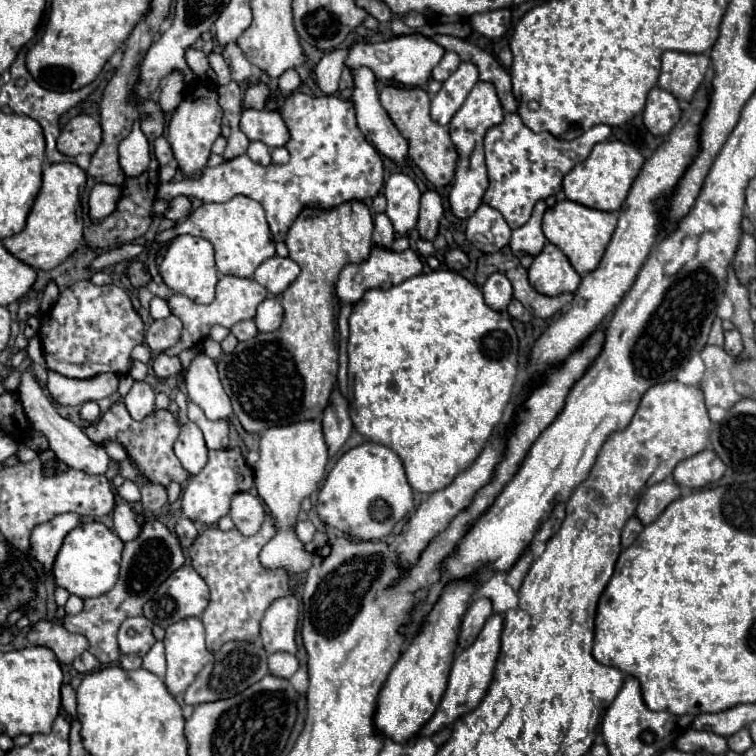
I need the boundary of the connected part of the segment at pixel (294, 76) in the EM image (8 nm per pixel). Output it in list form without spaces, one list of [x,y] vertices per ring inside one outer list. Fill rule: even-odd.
[[[288,69],[288,71],[280,77],[278,91],[284,93],[284,95],[288,95],[288,93],[292,93],[298,85],[300,85],[300,77],[298,77],[298,73],[296,73],[294,69]]]

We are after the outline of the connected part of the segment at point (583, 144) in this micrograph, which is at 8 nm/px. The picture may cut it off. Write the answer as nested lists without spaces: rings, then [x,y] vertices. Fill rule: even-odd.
[[[506,113],[500,125],[488,129],[484,137],[484,151],[486,151],[486,165],[488,165],[488,179],[490,185],[482,197],[482,203],[498,209],[510,229],[522,227],[534,209],[534,203],[546,199],[560,191],[562,177],[580,161],[584,161],[592,147],[600,141],[610,137],[608,125],[594,125],[584,135],[572,141],[560,141],[550,133],[534,133],[530,131],[518,113]]]

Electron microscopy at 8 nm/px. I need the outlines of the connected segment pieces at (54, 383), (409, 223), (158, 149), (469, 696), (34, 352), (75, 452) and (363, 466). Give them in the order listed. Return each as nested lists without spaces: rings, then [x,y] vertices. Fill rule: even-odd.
[[[48,369],[48,391],[60,405],[78,405],[98,401],[118,389],[120,377],[116,373],[100,373],[90,379],[70,379]]]
[[[392,173],[384,183],[384,195],[388,201],[386,215],[390,217],[396,233],[406,235],[418,221],[418,185],[406,173]]]
[[[158,137],[158,139],[154,141],[154,153],[156,153],[156,159],[160,161],[160,165],[168,165],[168,163],[174,159],[172,149],[170,149],[166,137]]]
[[[492,615],[486,621],[486,625],[482,627],[482,631],[476,637],[476,641],[470,647],[466,647],[454,659],[452,669],[450,669],[450,677],[448,677],[450,685],[448,685],[448,689],[446,689],[446,693],[442,697],[442,703],[436,709],[436,713],[432,715],[432,719],[422,727],[418,737],[430,737],[430,735],[438,733],[440,729],[452,725],[458,717],[462,717],[462,715],[474,711],[474,707],[478,707],[478,703],[484,699],[484,695],[488,691],[488,685],[490,685],[490,679],[492,679],[494,663],[496,663],[496,657],[498,657],[498,651],[500,651],[500,633],[502,633],[502,617],[500,615]],[[444,711],[446,711],[446,715],[444,715]]]
[[[32,337],[30,339],[30,343],[28,343],[28,355],[30,355],[30,359],[32,359],[32,363],[44,363],[44,353],[42,353],[42,349],[40,349],[42,345],[40,345],[40,339],[38,337]]]
[[[24,373],[24,375],[22,375],[20,387],[18,387],[18,397],[20,397],[20,403],[22,403],[24,411],[26,411],[26,415],[28,415],[30,423],[32,423],[32,427],[34,427],[36,431],[40,431],[40,433],[46,435],[48,447],[56,453],[58,459],[62,459],[68,467],[78,469],[78,471],[84,471],[84,473],[94,473],[94,475],[96,475],[96,473],[106,473],[106,471],[108,471],[108,463],[110,463],[110,461],[108,461],[108,455],[106,455],[104,447],[92,443],[92,441],[84,435],[84,431],[82,431],[78,425],[74,425],[70,419],[64,419],[64,417],[56,411],[54,403],[42,393],[42,389],[40,389],[40,385],[36,383],[36,379],[32,377],[32,373]]]
[[[372,441],[352,447],[336,461],[318,491],[316,503],[322,523],[350,535],[352,539],[386,537],[412,507],[412,487],[408,485],[400,457],[390,447]]]

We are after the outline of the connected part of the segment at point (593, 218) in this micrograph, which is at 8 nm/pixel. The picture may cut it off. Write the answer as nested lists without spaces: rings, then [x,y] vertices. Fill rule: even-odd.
[[[564,199],[564,201],[558,201],[554,207],[550,207],[544,213],[542,229],[544,229],[546,239],[550,243],[554,243],[556,247],[560,247],[562,253],[570,259],[570,263],[578,271],[578,275],[586,275],[596,269],[596,265],[600,263],[600,259],[610,243],[610,237],[616,229],[616,213],[590,209],[580,203]]]

